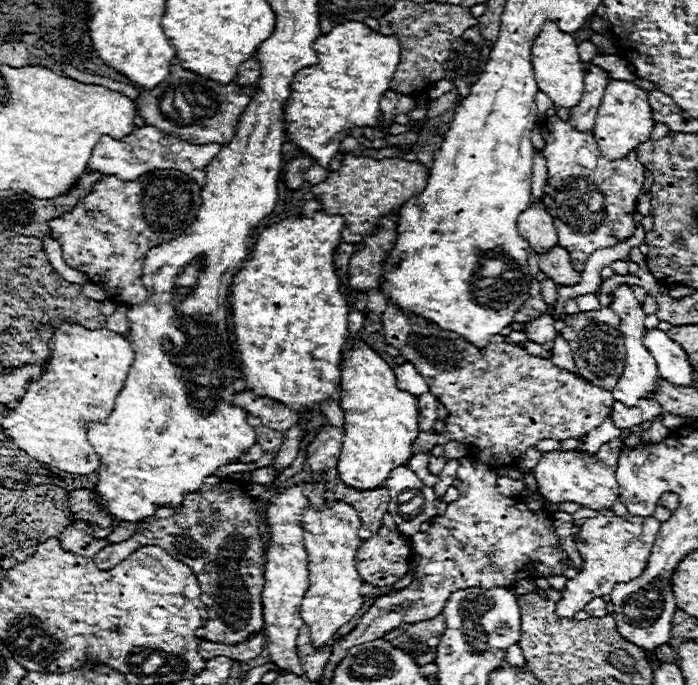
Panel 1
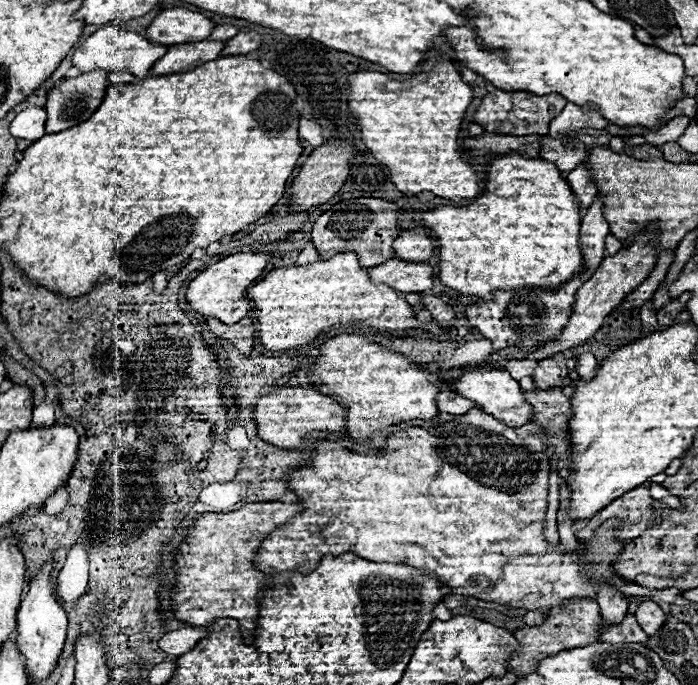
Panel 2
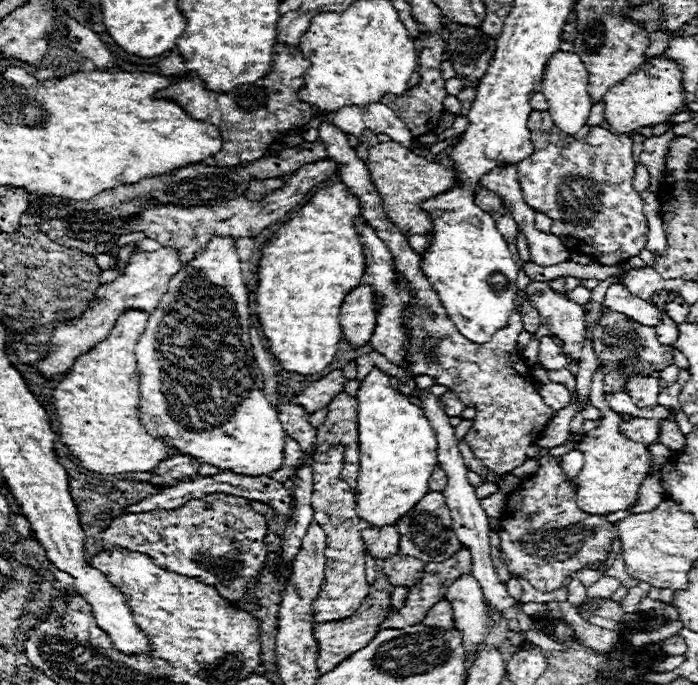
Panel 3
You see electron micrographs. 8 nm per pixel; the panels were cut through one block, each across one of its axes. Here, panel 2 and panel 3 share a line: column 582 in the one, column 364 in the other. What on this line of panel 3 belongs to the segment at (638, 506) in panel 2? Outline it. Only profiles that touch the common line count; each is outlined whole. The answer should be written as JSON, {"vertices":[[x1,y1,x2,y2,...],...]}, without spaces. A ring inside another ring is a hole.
{"vertices":[[382,526,382,528,366,528,362,530,362,538,366,542,368,552,374,558,388,558,394,552,398,552,398,542,400,542,400,534,396,532,394,526]]}

